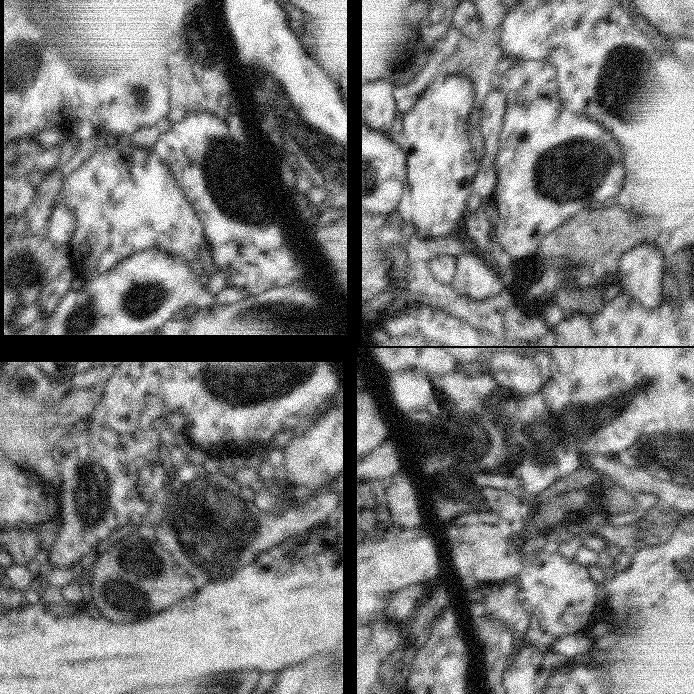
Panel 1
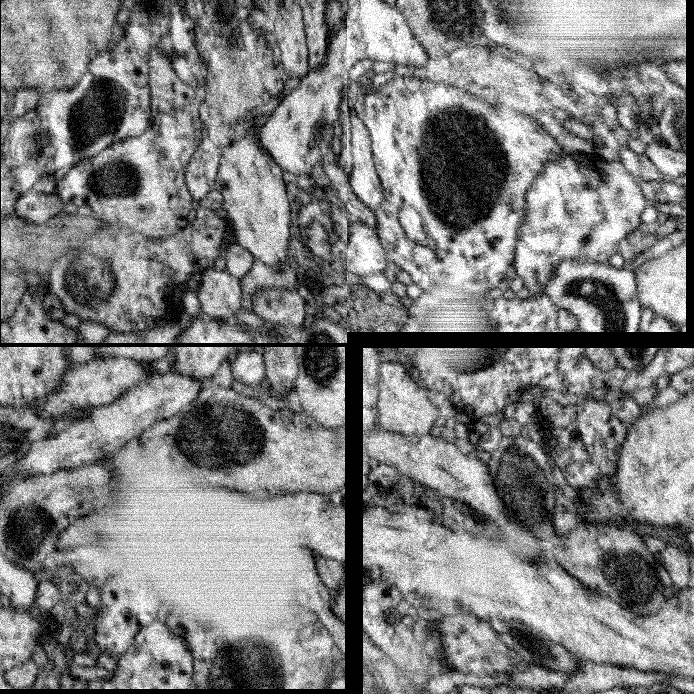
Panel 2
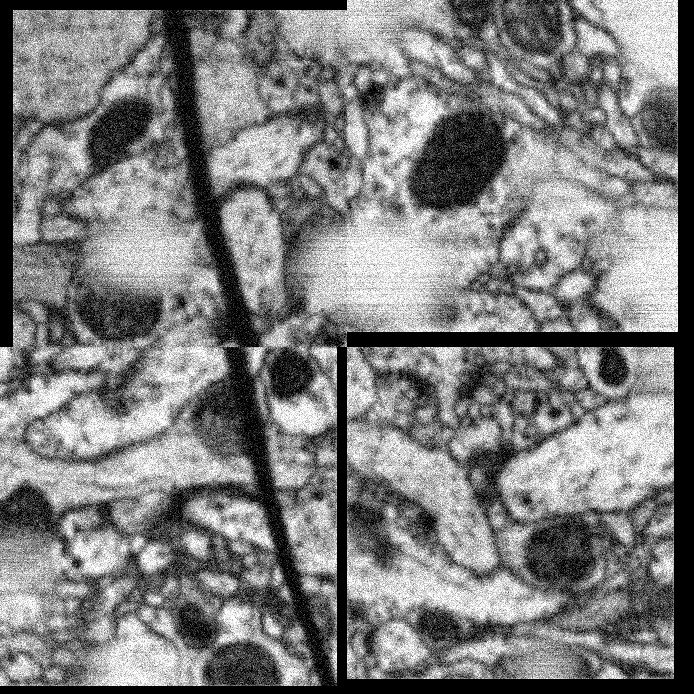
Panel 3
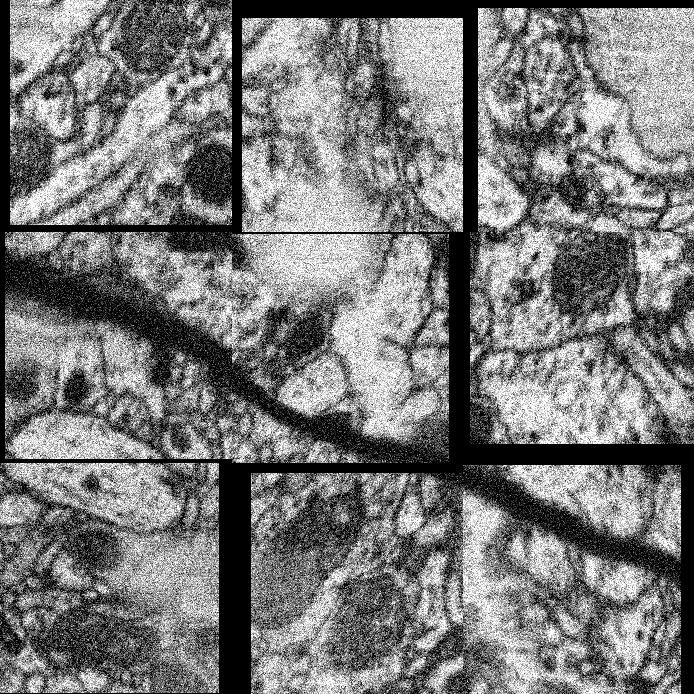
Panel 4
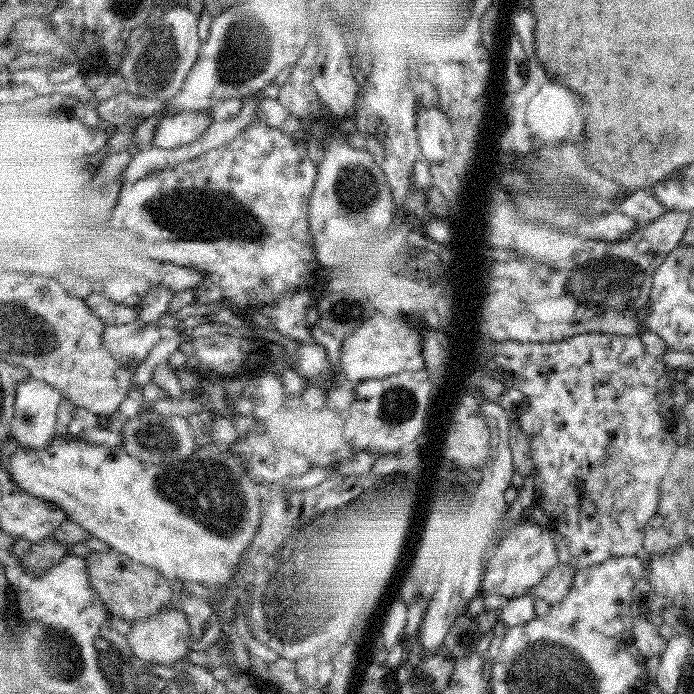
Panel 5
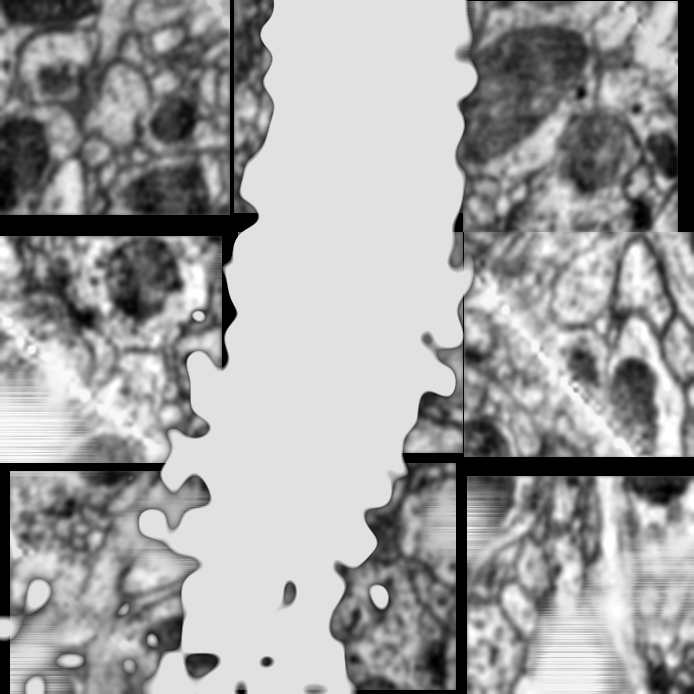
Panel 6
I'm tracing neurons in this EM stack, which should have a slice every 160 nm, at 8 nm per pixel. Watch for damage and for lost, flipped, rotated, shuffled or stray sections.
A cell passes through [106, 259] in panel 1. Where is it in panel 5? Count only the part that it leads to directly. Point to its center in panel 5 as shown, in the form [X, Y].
[124, 287]

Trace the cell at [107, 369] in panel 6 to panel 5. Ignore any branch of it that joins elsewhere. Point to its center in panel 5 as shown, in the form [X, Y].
[558, 583]

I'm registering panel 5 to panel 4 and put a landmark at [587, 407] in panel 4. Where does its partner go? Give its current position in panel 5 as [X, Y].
[595, 398]

